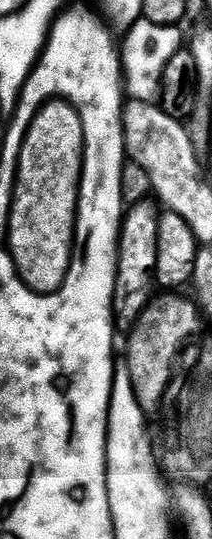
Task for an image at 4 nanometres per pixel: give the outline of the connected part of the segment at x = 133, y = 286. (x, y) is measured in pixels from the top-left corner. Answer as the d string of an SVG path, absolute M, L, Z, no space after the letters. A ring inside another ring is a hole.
M146 200L140 205L130 206L121 226L113 311L116 328L123 333L130 332L135 321L143 313L144 307L151 300L151 294L145 289L149 283L152 284L154 278L157 263L157 227L159 226L157 209L154 209L151 204L150 200Z

